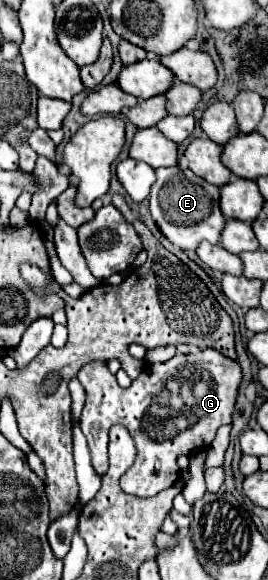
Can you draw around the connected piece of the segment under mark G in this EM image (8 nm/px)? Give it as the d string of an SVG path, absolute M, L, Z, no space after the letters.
M202 349L200 353L174 355L172 359L158 363L158 367L146 365L126 389L118 387L106 361L86 363L76 377L86 389L80 429L86 435L94 471L98 475L106 473L108 431L112 425L120 423L132 435L137 450L136 460L123 478L121 488L136 497L154 497L172 487L180 477L180 467L176 463L178 455L190 455L194 449L208 447L218 427L232 423L242 369L236 361L224 357L216 349Z

